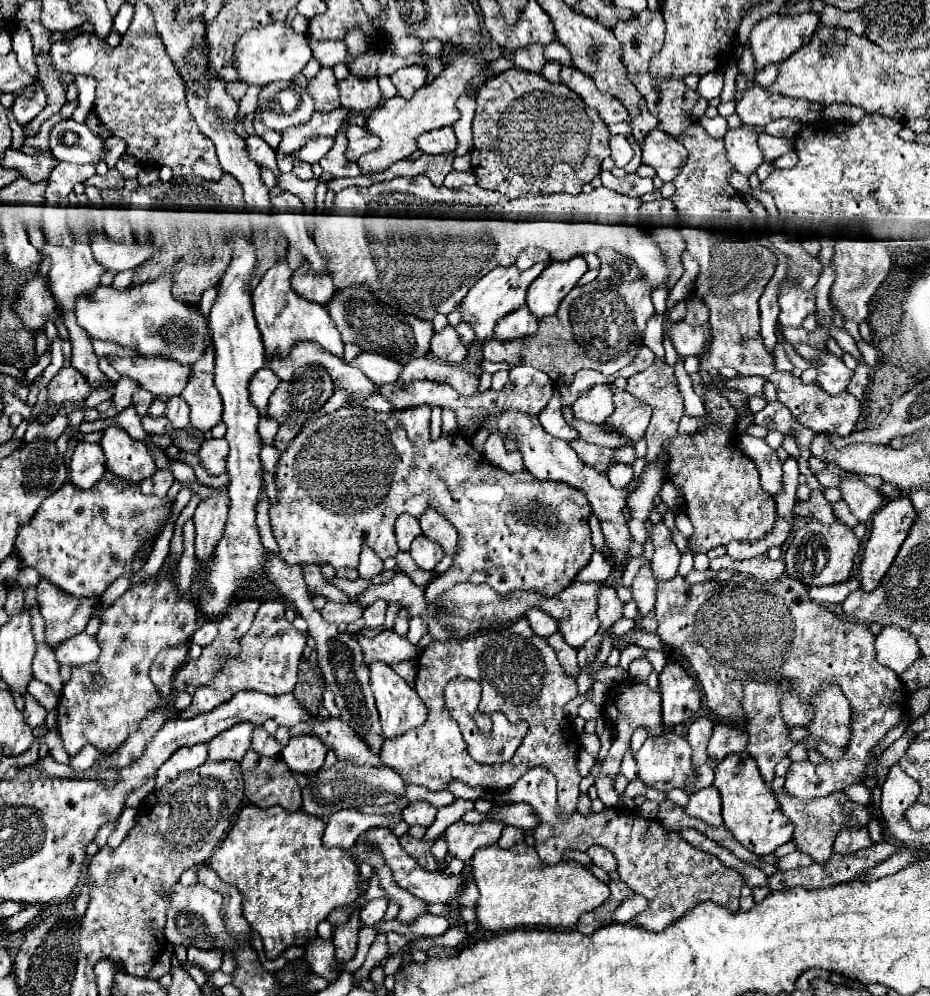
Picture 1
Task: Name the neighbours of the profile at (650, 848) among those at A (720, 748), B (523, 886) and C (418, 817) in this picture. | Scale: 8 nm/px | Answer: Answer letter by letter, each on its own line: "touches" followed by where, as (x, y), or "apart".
A: apart
B: touches (544, 861)
C: apart

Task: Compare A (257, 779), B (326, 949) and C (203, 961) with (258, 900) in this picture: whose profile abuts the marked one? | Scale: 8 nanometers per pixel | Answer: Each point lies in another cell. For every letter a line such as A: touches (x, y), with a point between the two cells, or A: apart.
A: touches (273, 806)
B: touches (310, 941)
C: apart

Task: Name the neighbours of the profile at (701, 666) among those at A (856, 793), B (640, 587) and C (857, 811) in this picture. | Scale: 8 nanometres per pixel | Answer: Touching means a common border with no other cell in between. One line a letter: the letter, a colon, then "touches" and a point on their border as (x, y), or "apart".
A: touches (852, 784)
B: touches (655, 595)
C: touches (810, 797)

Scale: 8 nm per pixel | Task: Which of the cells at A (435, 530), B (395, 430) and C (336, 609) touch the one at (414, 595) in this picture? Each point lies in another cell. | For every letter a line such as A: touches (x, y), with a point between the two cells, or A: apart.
A: apart
B: touches (426, 601)
C: touches (360, 603)

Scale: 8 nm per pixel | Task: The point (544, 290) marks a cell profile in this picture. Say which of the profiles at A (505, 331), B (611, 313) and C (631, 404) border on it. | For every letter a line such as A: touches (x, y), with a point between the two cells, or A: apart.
A: touches (531, 312)
B: touches (559, 302)
C: apart

